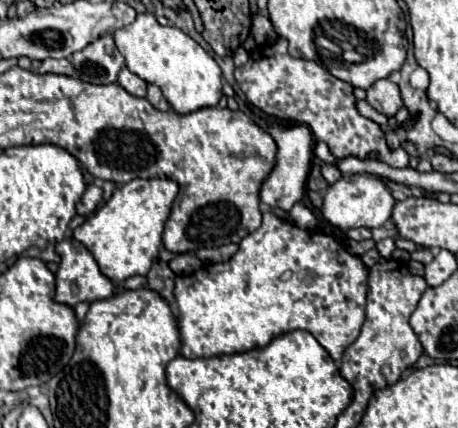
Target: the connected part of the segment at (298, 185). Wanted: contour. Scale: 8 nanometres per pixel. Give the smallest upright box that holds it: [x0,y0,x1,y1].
[256,120,314,210]

